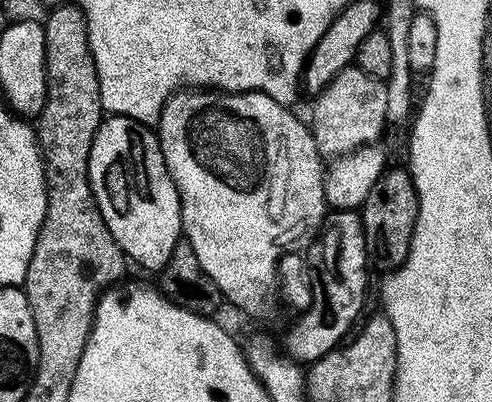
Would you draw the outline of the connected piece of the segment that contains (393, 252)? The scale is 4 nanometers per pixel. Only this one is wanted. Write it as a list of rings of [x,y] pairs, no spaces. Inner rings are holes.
[[[389,167],[380,181],[366,194],[360,213],[360,225],[364,228],[364,237],[368,247],[368,258],[373,265],[383,270],[400,268],[404,265],[410,250],[412,235],[416,229],[416,219],[420,209],[420,199],[416,193],[416,184],[412,181],[411,171]]]

